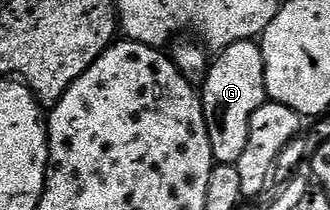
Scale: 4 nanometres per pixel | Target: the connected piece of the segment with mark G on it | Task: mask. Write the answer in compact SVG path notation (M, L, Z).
M246 39L223 48L214 58L206 68L207 80L201 86L203 116L216 164L234 165L241 153L245 153L245 141L249 141L249 121L253 113L257 113L259 106L268 102L263 49L258 42Z

